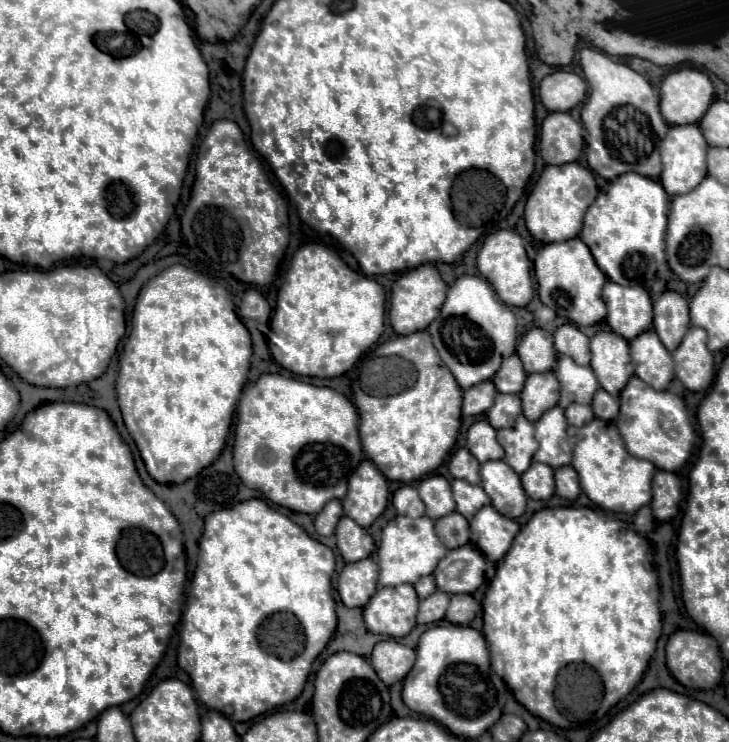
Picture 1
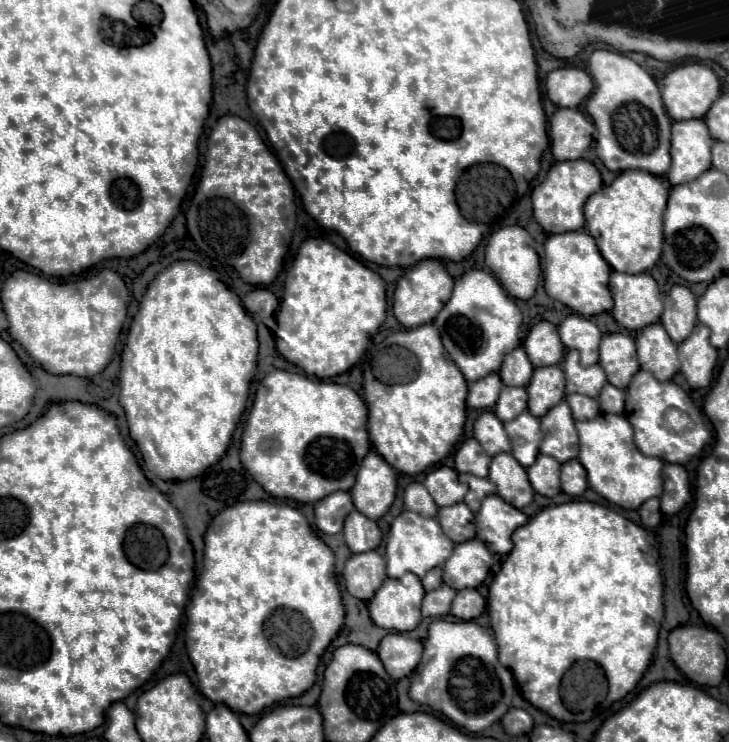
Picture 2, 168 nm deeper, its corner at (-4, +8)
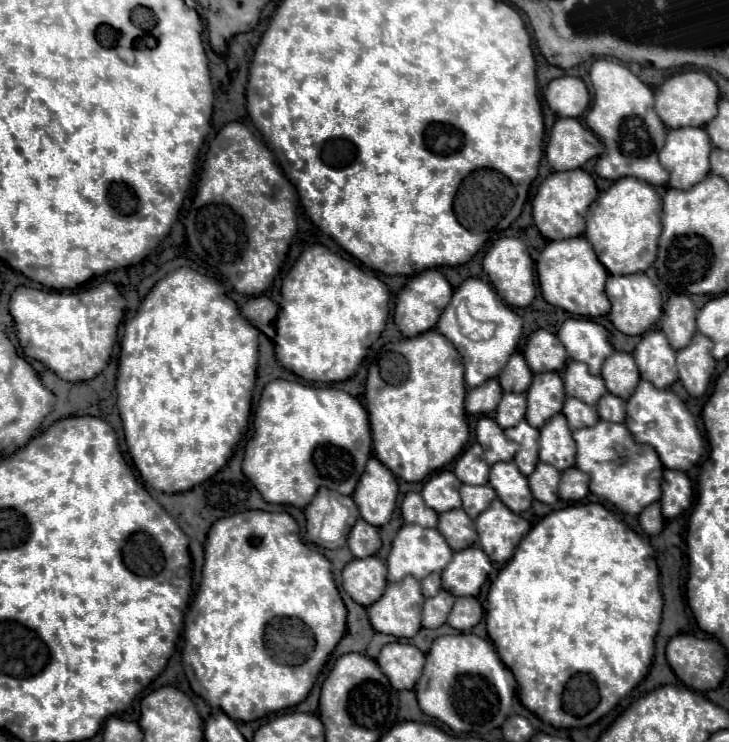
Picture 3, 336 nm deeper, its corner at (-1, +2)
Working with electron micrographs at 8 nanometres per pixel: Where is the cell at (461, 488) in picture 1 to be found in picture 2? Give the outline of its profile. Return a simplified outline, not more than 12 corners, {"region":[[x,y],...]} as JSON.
{"region":[[460,474],[468,486],[464,502],[478,512],[480,502],[496,492],[488,478]]}

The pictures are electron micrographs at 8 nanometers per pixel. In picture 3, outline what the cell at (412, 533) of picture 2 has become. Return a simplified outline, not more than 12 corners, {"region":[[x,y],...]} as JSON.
{"region":[[403,524],[387,580],[423,580],[453,556],[435,528]]}

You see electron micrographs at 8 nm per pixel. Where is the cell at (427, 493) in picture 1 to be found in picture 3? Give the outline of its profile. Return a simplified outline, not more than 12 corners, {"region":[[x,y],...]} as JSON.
{"region":[[449,470],[425,482],[421,496],[435,512],[461,508],[461,482]]}

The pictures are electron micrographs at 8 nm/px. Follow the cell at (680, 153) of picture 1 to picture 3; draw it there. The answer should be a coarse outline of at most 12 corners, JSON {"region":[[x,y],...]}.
{"region":[[703,128],[669,130],[659,152],[669,186],[689,190],[709,174]]}

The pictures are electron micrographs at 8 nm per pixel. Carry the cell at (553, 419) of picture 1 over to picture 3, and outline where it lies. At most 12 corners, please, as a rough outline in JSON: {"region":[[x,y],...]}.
{"region":[[563,414],[541,428],[539,458],[561,472],[575,466]]}

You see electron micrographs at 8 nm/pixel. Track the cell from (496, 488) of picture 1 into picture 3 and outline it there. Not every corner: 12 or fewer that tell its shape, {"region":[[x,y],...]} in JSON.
{"region":[[515,462],[491,466],[489,484],[499,500],[521,514],[533,496]]}

